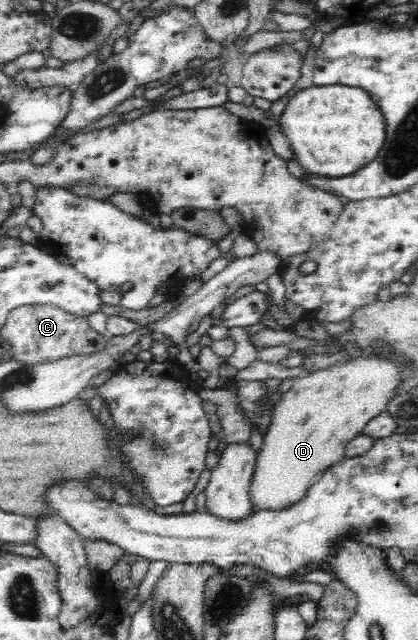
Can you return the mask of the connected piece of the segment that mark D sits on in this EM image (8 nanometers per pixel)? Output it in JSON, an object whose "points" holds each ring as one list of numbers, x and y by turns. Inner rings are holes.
{"points":[[361,357,343,361,325,370,294,378,294,383,272,406,269,426,263,435,263,442,257,450,251,482,249,499,254,512,269,510,281,512,289,510,308,493,320,476,334,464,345,458,346,446,359,435,365,424,385,410,389,398,395,394,399,384,399,369,385,359]]}

